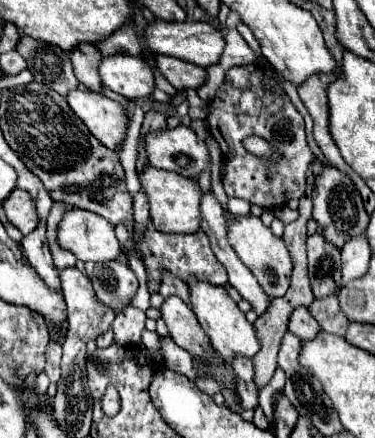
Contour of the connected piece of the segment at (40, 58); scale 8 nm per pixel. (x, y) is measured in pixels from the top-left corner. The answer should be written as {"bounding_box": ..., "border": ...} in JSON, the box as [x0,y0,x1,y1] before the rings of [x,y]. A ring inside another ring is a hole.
{"bounding_box":[17,37,79,97],"border":[[[23,37],[17,45],[17,51],[27,59],[29,71],[35,75],[35,81],[55,89],[63,97],[65,93],[77,89],[79,81],[65,51],[31,37]]]}

